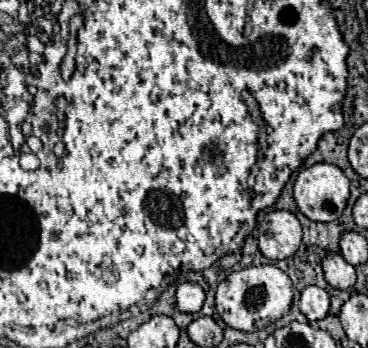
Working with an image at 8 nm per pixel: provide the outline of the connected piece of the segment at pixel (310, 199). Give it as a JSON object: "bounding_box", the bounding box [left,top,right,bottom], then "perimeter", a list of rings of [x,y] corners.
{"bounding_box":[294,163,350,223],"perimeter":[[[314,163],[312,167],[302,169],[294,183],[296,205],[298,205],[300,213],[304,213],[310,221],[320,221],[320,223],[336,221],[342,215],[348,197],[350,197],[350,181],[340,171],[340,167],[336,167],[332,163]]]}

